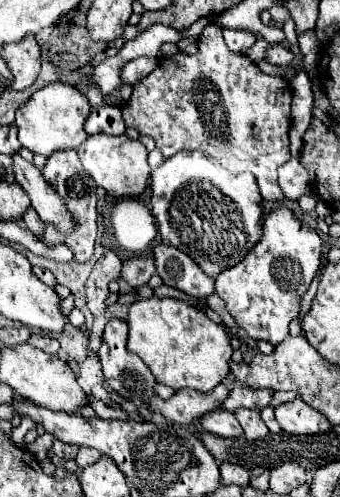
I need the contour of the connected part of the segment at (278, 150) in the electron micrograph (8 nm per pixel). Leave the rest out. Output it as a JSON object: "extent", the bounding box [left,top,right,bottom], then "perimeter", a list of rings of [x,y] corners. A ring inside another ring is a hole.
{"extent":[122,22,292,202],"perimeter":[[[210,22],[198,36],[196,54],[174,54],[158,58],[158,68],[150,72],[136,88],[132,90],[130,100],[122,108],[122,116],[126,126],[132,126],[140,134],[154,138],[156,148],[164,154],[164,158],[174,156],[180,150],[200,150],[212,158],[216,158],[226,170],[240,174],[250,170],[260,186],[260,194],[264,200],[280,202],[284,194],[278,186],[278,166],[290,160],[288,150],[288,130],[290,130],[290,104],[292,92],[290,84],[284,78],[264,74],[246,54],[230,52],[224,38],[222,28]]]}

